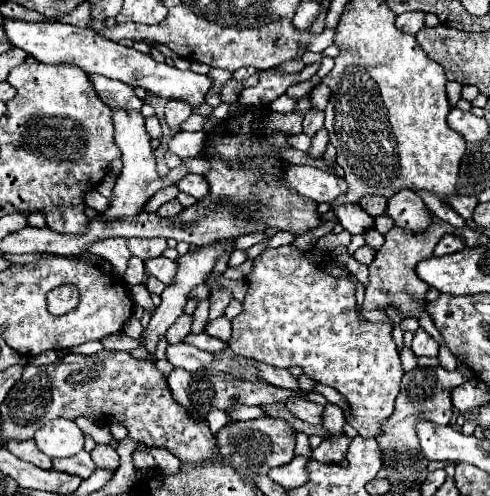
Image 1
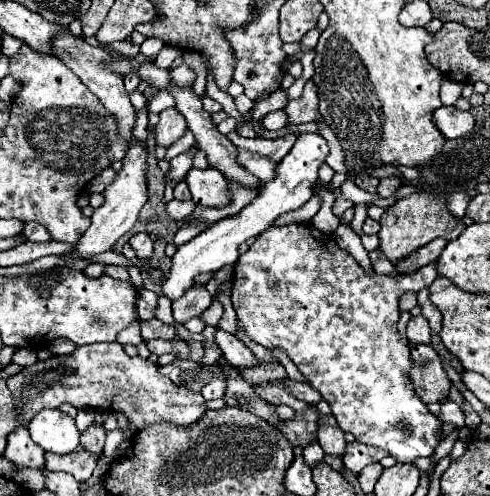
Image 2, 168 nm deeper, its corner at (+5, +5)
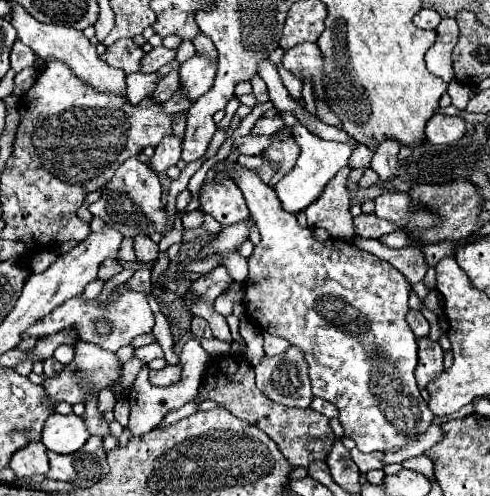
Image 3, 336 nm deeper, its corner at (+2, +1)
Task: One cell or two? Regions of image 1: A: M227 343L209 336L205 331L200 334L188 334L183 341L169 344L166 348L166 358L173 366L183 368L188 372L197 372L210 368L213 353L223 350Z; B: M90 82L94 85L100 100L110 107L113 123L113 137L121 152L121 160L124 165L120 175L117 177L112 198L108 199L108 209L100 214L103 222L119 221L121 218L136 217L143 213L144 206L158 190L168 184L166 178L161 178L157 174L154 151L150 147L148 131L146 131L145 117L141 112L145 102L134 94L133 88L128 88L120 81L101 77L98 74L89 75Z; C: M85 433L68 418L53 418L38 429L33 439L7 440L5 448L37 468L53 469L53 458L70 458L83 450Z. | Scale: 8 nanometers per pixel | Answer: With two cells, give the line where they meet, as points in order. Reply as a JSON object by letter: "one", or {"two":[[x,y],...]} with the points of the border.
{"A":{"two":[[182,341],[195,344],[201,349],[212,353]]},"B":{"two":[[110,108],[119,106],[138,110]]},"C":{"two":[[32,439],[37,447],[52,459]]}}

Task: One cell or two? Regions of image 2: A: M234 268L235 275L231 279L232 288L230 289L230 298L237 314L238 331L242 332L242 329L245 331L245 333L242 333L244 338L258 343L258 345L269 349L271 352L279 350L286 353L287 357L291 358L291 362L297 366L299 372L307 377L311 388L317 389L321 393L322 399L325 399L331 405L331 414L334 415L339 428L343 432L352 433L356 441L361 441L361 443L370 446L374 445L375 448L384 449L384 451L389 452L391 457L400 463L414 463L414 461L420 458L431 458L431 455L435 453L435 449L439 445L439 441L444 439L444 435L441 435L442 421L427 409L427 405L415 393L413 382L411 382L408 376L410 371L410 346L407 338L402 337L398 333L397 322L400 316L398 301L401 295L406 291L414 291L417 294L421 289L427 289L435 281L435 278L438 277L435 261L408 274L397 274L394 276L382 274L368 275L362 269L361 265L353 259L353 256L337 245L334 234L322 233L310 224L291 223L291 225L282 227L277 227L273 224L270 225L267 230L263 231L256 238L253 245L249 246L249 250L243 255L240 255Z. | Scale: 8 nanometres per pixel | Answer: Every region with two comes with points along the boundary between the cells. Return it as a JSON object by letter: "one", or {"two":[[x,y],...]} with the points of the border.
{"A":"one"}

